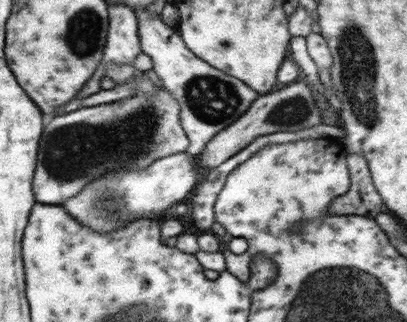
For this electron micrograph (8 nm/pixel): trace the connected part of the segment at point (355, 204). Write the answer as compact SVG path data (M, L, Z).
M348 154L348 168L352 176L350 192L346 192L342 198L338 196L330 204L328 214L358 214L358 217L376 218L380 212L386 212L385 202L376 192L364 156Z

